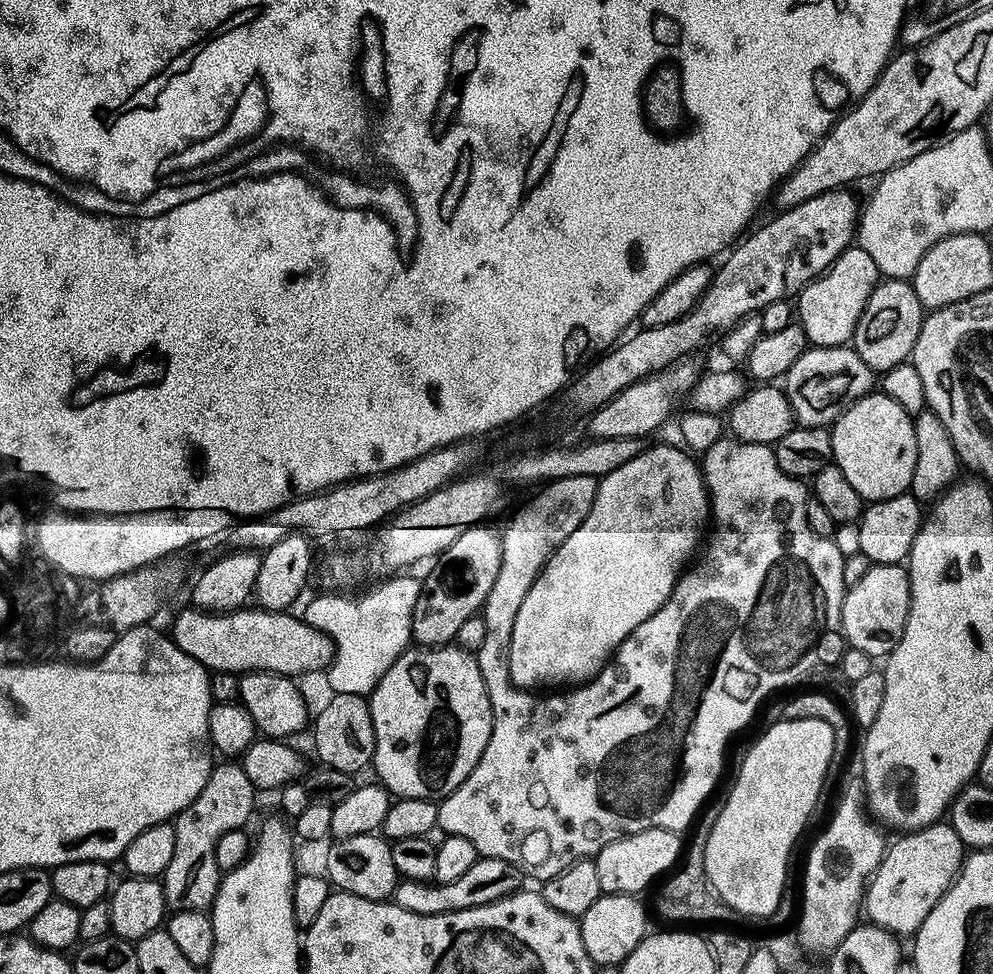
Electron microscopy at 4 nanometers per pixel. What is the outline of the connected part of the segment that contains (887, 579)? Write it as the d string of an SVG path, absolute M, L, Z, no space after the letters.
M873 564L862 582L844 593L840 623L843 639L851 647L862 650L862 654L887 658L896 649L896 641L904 633L911 601L908 569L904 564Z

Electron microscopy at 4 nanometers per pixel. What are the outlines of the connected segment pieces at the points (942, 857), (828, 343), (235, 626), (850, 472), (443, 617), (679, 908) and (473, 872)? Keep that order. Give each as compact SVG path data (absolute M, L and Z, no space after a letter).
M948 822L927 824L897 837L893 844L891 841L887 845L878 870L864 889L862 912L871 923L896 937L912 938L959 876L966 859L966 846Z
M853 246L847 248L824 275L817 280L809 280L798 297L798 323L803 328L809 345L818 348L845 347L862 318L862 310L866 310L870 294L881 279L882 274L874 258L870 258L866 250Z
M187 606L172 620L170 635L172 641L178 645L190 658L194 658L207 668L209 673L231 672L243 674L246 672L273 672L293 678L301 678L307 672L323 673L332 663L334 645L332 639L324 632L319 632L310 626L299 615L292 616L291 611L267 612L259 606L245 606L237 608L235 612L203 612L195 606Z
M879 390L869 392L845 408L830 431L833 461L865 501L885 500L911 489L914 462L918 458L914 420L894 398L886 398Z
M477 526L474 528L468 528L464 531L460 537L453 542L453 544L447 548L444 552L441 552L438 560L440 565L437 566L436 569L433 570L432 573L429 574L428 577L423 577L422 587L420 589L420 597L418 598L418 602L415 606L414 618L412 619L412 638L413 641L417 645L420 646L448 646L455 641L456 635L458 634L458 630L463 624L466 622L466 618L470 618L471 616L477 615L483 609L484 603L486 602L486 598L490 594L491 588L494 586L494 578L498 578L498 570L502 566L502 542L501 542L501 533L499 531L496 532L492 528L484 528L488 526Z
M716 798L709 799L705 803L702 811L699 813L698 819L695 821L694 827L691 829L691 832L693 831L692 841L689 844L687 841L686 855L683 857L682 863L659 885L659 888L661 888L660 893L656 896L656 908L660 911L662 919L720 920L724 915L729 915L730 909L728 905L712 891L708 882L708 876L704 873L706 842L710 838L710 830L718 818L721 807L721 801L719 799L716 801Z
M486 856L477 858L474 866L470 866L470 870L462 874L462 878L454 878L454 882L437 884L427 880L401 879L396 886L394 902L402 906L402 910L410 910L414 914L437 916L447 912L457 912L489 904L508 896L511 892L521 891L520 876L522 877L521 869L515 868L510 862Z

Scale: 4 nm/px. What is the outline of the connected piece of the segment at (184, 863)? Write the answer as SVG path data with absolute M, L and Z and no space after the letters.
M236 762L220 763L213 767L198 798L194 798L190 806L183 808L174 817L174 858L170 858L170 866L166 866L162 877L164 897L172 912L211 909L222 879L214 856L218 838L235 828L244 828L256 808L257 785L246 774L243 766Z

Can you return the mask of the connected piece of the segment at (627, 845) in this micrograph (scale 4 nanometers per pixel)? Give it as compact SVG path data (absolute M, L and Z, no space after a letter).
M647 828L638 834L623 836L614 842L610 842L606 846L602 846L602 850L594 858L596 865L598 866L598 883L602 886L602 893L640 894L640 891L642 891L647 884L654 883L653 885L655 885L657 881L659 881L661 877L663 877L665 873L667 873L669 869L681 859L682 840L680 844L680 839L681 837L677 835L677 833L666 830L665 828Z

